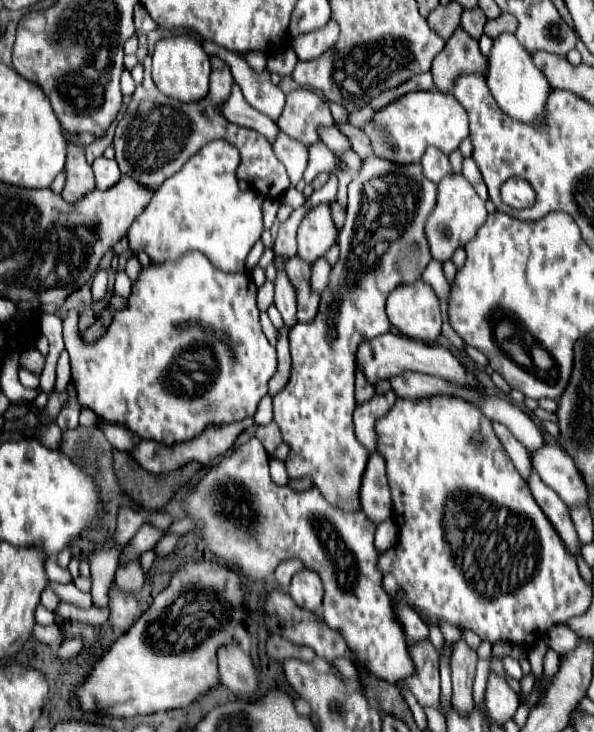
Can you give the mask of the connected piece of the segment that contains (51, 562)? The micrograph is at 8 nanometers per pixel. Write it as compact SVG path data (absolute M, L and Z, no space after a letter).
M46 558L45 571L50 581L62 584L69 584L72 582L72 577L69 571L59 567L54 559Z

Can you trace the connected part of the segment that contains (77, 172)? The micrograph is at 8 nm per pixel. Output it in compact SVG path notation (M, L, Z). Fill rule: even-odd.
M93 133L79 135L79 143L69 143L69 157L67 157L67 183L63 189L63 197L67 201L75 201L77 197L85 195L85 191L95 187L91 165L87 165L83 155L83 145L89 145L95 141Z

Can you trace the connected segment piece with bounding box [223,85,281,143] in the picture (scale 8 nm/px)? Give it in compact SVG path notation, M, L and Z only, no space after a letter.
M235 85L233 93L231 93L229 103L223 105L223 115L225 115L229 121L235 121L237 125L243 125L243 127L251 127L251 129L255 129L255 131L261 131L271 143L273 143L273 141L277 139L277 135L281 133L277 121L273 121L271 117L267 117L267 115L259 113L257 109L253 109L253 107L245 101L245 97L243 97L243 93L241 93L241 89L239 89L237 85Z

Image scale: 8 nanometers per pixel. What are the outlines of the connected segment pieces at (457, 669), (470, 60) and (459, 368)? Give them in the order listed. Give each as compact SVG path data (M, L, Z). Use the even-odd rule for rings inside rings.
M465 639L453 645L451 657L451 679L453 679L453 703L459 711L467 713L473 709L473 679L475 679L477 651L473 651Z
M461 27L447 39L443 51L433 59L431 65L435 87L443 93L451 93L461 75L487 75L487 69L489 59L481 53L479 41L469 37L469 33L465 33Z
M383 333L379 337L373 337L369 341L363 341L355 353L355 363L357 369L363 371L363 375L367 377L367 381L371 385L377 385L383 379L391 379L397 377L405 371L417 371L417 373L427 373L427 375L435 375L441 377L445 381L453 381L457 385L469 385L469 387L477 387L477 381L473 375L469 375L463 365L445 349L445 347L437 347L437 345L427 345L397 333Z

